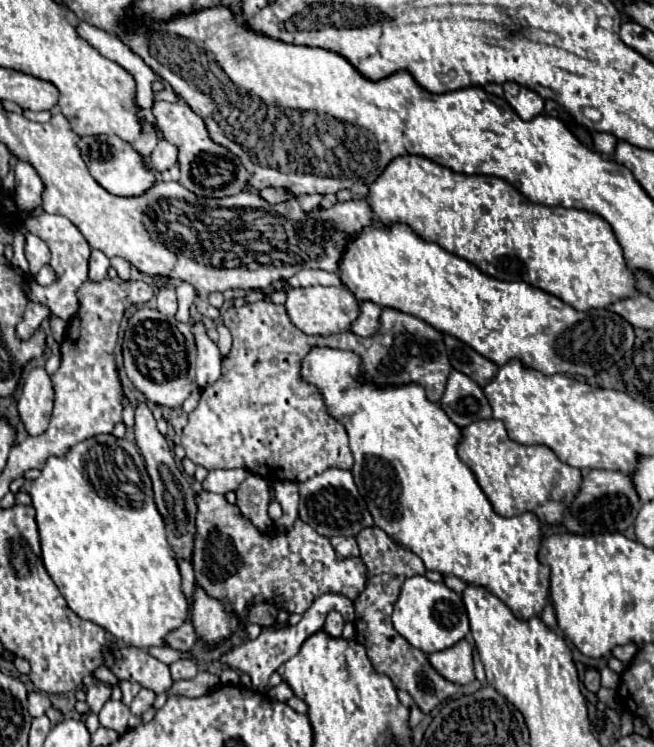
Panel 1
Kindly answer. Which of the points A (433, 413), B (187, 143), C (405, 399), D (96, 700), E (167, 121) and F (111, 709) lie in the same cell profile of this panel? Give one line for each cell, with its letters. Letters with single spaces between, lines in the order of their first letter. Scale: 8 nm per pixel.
A C
B E
D
F

